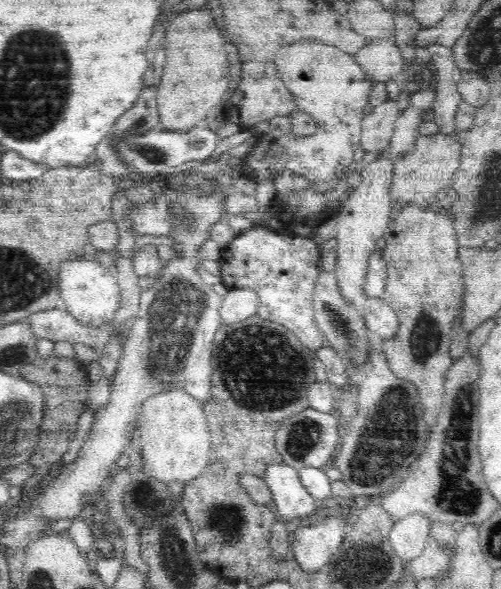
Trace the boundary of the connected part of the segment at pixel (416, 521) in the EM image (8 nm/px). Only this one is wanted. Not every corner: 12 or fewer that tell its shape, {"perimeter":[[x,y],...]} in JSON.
{"perimeter":[[419,512],[394,523],[388,540],[408,563],[429,540],[431,520]]}

